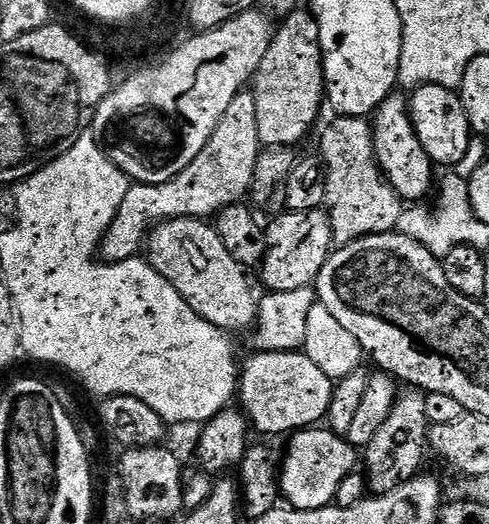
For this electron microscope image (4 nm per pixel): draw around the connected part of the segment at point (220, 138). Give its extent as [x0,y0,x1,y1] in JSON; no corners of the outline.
[100,92,260,263]

